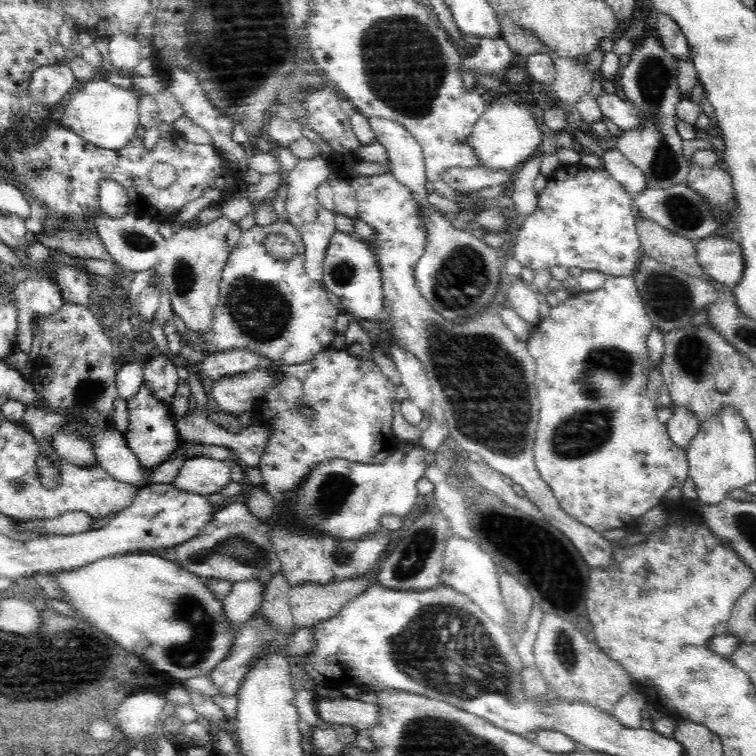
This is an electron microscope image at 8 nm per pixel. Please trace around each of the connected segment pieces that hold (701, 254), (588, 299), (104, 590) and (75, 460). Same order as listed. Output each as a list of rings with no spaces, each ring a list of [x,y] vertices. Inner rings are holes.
[[[715,235],[701,239],[696,243],[695,251],[698,264],[704,269],[704,273],[708,277],[712,277],[714,281],[731,288],[737,282],[740,282],[740,278],[744,274],[744,257],[742,256],[742,249],[740,248],[737,237],[734,240],[730,240],[730,236],[716,238]]]
[[[607,275],[605,283],[592,292],[578,292],[564,302],[551,308],[550,313],[545,316],[527,340],[530,354],[535,358],[537,364],[536,388],[540,403],[539,421],[537,424],[536,440],[534,442],[535,465],[542,480],[552,489],[555,499],[560,503],[566,514],[575,518],[578,522],[589,526],[596,532],[606,532],[612,528],[630,528],[636,524],[637,518],[652,510],[654,506],[665,505],[664,494],[674,488],[681,487],[688,477],[687,452],[674,445],[670,439],[666,423],[658,421],[655,402],[647,395],[648,375],[652,368],[649,359],[647,338],[653,329],[652,319],[647,315],[642,297],[636,288],[634,275],[612,276]]]
[[[148,550],[100,558],[96,562],[88,562],[88,566],[50,575],[64,591],[66,602],[72,604],[86,622],[106,632],[124,650],[136,652],[136,656],[144,658],[156,670],[162,670],[170,681],[183,684],[189,683],[190,678],[210,677],[218,664],[229,656],[236,639],[237,628],[226,619],[222,601],[214,596],[204,581],[182,565]]]
[[[56,431],[53,434],[52,447],[58,457],[67,459],[76,466],[92,466],[97,464],[96,453],[89,444],[68,431]]]

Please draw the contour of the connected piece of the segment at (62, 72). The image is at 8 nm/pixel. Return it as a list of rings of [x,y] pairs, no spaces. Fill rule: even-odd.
[[[65,63],[48,64],[37,68],[29,82],[29,96],[38,104],[53,106],[64,102],[68,90],[75,86],[76,79]]]

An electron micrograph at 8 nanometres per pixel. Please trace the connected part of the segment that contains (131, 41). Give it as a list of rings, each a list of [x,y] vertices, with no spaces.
[[[126,33],[113,34],[109,38],[110,61],[114,67],[127,74],[142,60],[141,44],[136,37]]]

